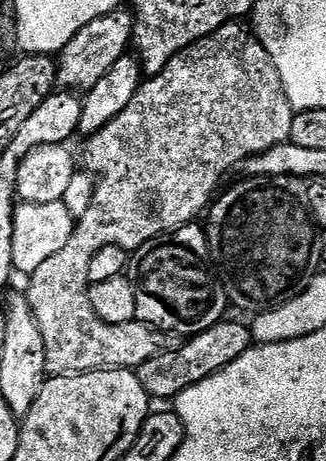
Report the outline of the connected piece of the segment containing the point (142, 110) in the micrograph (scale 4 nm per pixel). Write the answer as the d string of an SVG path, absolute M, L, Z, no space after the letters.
M239 20L226 22L224 26L217 28L217 32L213 32L209 36L197 40L189 48L177 52L177 56L173 56L173 60L169 60L169 64L165 64L165 68L160 74L144 81L137 96L133 96L133 101L116 118L109 120L109 124L105 124L105 128L101 128L101 132L86 139L87 151L83 154L84 160L87 161L86 169L97 179L93 192L93 204L89 204L89 212L85 212L85 216L77 219L73 236L69 238L69 244L65 244L65 248L61 248L61 252L49 256L49 260L45 260L45 264L41 264L41 268L37 268L37 272L29 275L28 282L31 283L28 284L27 291L25 291L27 303L33 308L33 316L41 328L41 340L45 340L45 364L48 375L84 374L90 370L135 370L141 364L145 364L145 360L153 360L153 356L161 356L165 352L183 346L184 339L180 335L148 326L146 322L136 320L129 324L105 324L105 320L101 320L97 316L97 312L93 312L93 304L89 304L89 292L87 291L88 286L91 285L89 260L93 260L93 256L97 256L97 252L101 252L101 248L122 246L124 250L134 252L149 240L171 234L182 226L192 225L193 220L198 219L195 217L199 213L202 215L214 203L221 187L228 181L226 178L230 170L235 170L238 166L240 169L248 159L269 152L274 146L282 146L290 139L293 120L297 112L291 107L291 101L285 96L281 76L277 76L277 68L273 64L269 52L255 35L254 29L250 25L243 25L247 24Z

